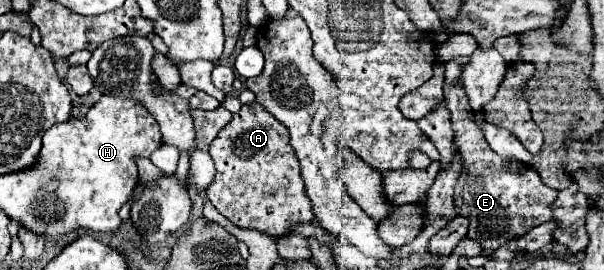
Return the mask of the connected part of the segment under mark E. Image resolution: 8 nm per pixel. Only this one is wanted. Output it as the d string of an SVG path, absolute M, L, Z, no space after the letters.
M454 57L444 63L444 97L451 113L454 143L460 149L464 163L454 189L454 205L458 215L470 219L470 239L480 243L486 251L496 251L498 247L520 239L536 225L550 221L556 191L546 187L530 165L520 161L502 161L502 157L490 149L482 130L474 121L466 89L458 85L458 77L462 75L466 61L466 57Z

